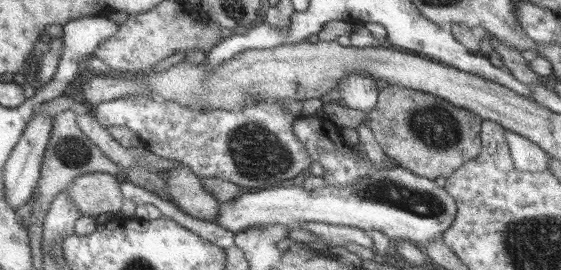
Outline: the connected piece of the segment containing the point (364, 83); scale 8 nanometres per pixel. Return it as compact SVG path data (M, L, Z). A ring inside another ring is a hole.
M366 73L348 75L336 85L332 94L338 101L344 102L348 113L359 110L368 114L376 107L381 85Z

